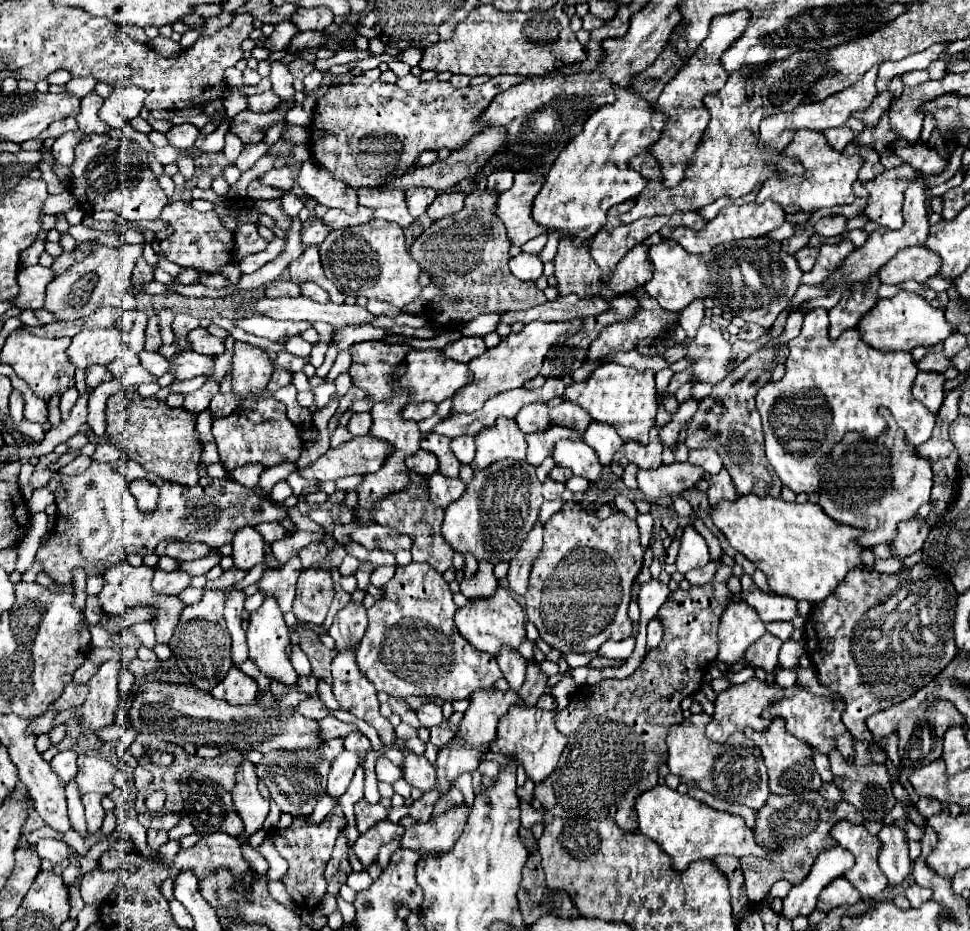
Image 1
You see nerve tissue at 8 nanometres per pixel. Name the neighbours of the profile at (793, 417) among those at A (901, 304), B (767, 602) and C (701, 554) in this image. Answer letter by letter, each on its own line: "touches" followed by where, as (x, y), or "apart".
A: touches (874, 347)
B: apart
C: apart

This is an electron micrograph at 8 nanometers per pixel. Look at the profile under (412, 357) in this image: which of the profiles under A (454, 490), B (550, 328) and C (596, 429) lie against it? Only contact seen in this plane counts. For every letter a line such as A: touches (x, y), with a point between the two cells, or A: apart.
A: apart
B: touches (468, 383)
C: apart

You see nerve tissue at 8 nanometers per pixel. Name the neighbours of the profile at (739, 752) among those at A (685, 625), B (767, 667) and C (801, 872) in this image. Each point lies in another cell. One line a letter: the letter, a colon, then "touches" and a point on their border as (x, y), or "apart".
A: touches (665, 740)
B: apart
C: touches (764, 803)

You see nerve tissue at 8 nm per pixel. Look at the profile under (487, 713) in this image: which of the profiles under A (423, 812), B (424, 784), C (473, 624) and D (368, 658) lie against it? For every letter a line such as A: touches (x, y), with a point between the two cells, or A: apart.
A: touches (438, 792)
B: touches (435, 775)
C: apart
D: touches (480, 691)

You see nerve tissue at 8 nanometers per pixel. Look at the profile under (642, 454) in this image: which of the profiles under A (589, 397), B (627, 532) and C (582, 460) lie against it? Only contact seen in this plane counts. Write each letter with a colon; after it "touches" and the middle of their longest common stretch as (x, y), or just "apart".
A: touches (638, 441)
B: apart
C: apart

